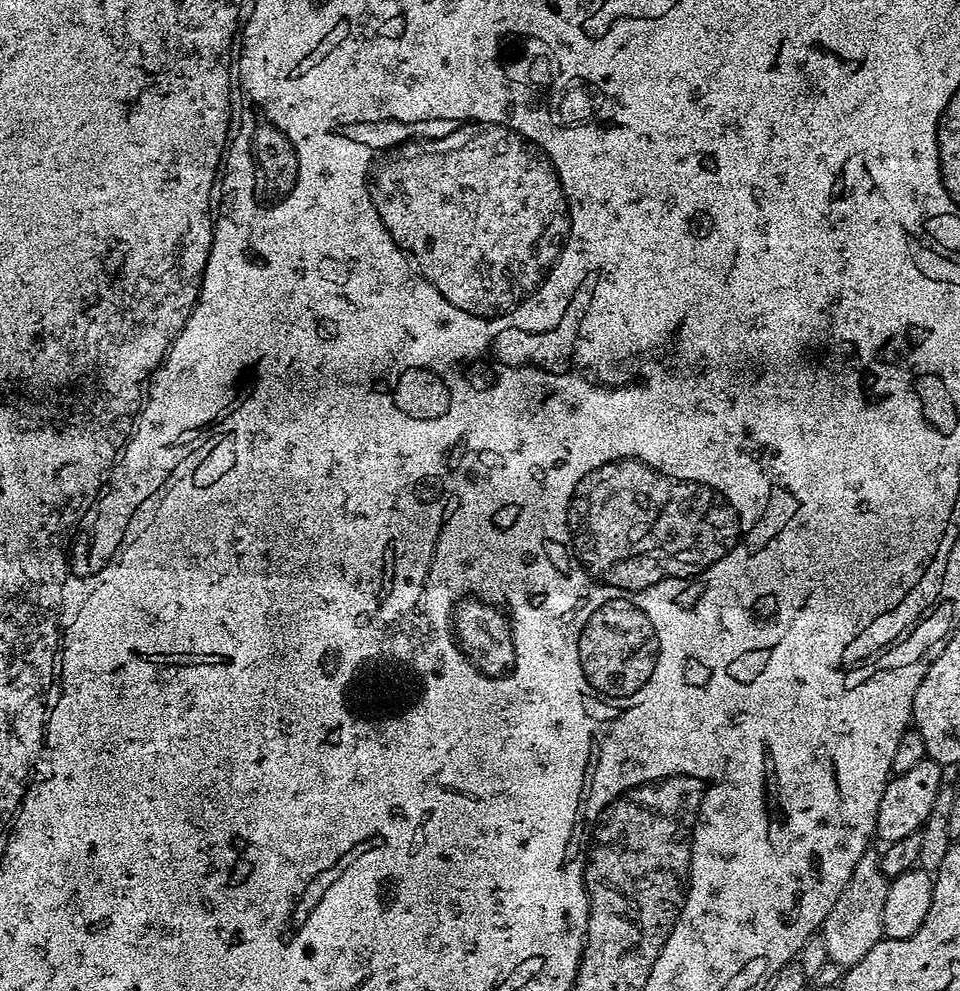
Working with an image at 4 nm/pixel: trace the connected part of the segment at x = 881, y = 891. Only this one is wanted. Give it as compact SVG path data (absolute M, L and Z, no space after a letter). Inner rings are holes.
M869 850L858 858L858 866L854 866L854 874L850 874L850 882L842 886L842 894L838 894L838 902L830 906L830 914L826 914L822 939L826 946L826 954L831 963L847 970L857 964L872 947L885 939L882 910L886 907L889 877L882 874L880 857Z

